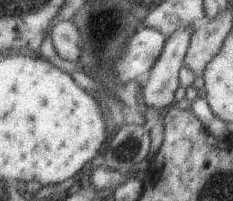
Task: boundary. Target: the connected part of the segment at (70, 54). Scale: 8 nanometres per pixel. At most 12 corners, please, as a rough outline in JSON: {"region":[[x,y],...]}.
{"region":[[72,19],[56,21],[49,31],[55,53],[73,64],[80,36]]}

